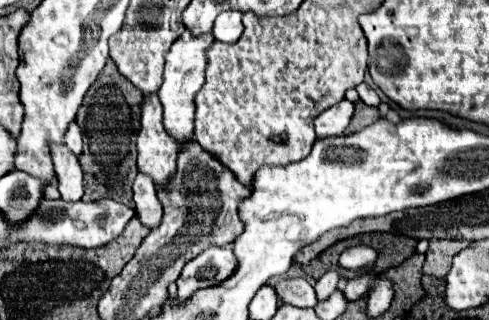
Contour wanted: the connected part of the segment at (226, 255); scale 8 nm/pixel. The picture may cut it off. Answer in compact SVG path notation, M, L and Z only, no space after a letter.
M210 246L208 250L198 254L198 258L192 258L184 266L178 278L176 300L178 298L186 300L192 296L194 290L222 282L234 272L234 268L236 268L236 258L232 254L232 246L224 246L224 248Z

